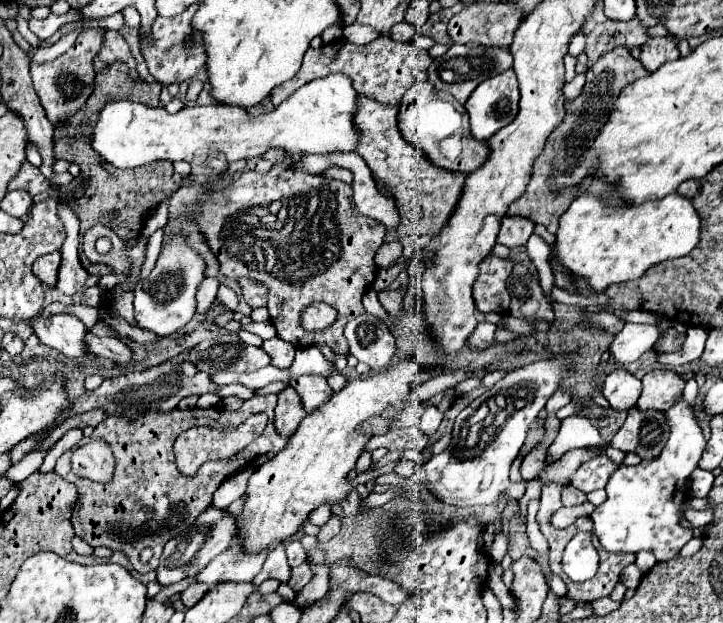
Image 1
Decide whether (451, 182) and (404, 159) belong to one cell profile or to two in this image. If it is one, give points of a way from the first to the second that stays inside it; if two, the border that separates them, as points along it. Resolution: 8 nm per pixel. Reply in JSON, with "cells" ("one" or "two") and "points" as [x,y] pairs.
{"cells":"one","points":[[426,173]]}

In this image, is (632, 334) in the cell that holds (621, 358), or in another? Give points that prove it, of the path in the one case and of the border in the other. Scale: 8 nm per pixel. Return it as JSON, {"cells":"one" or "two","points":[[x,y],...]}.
{"cells":"one","points":[[629,346]]}

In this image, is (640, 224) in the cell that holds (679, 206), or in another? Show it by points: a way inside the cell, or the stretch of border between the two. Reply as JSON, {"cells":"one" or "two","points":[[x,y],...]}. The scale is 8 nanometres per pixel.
{"cells":"one","points":[[639,222]]}

